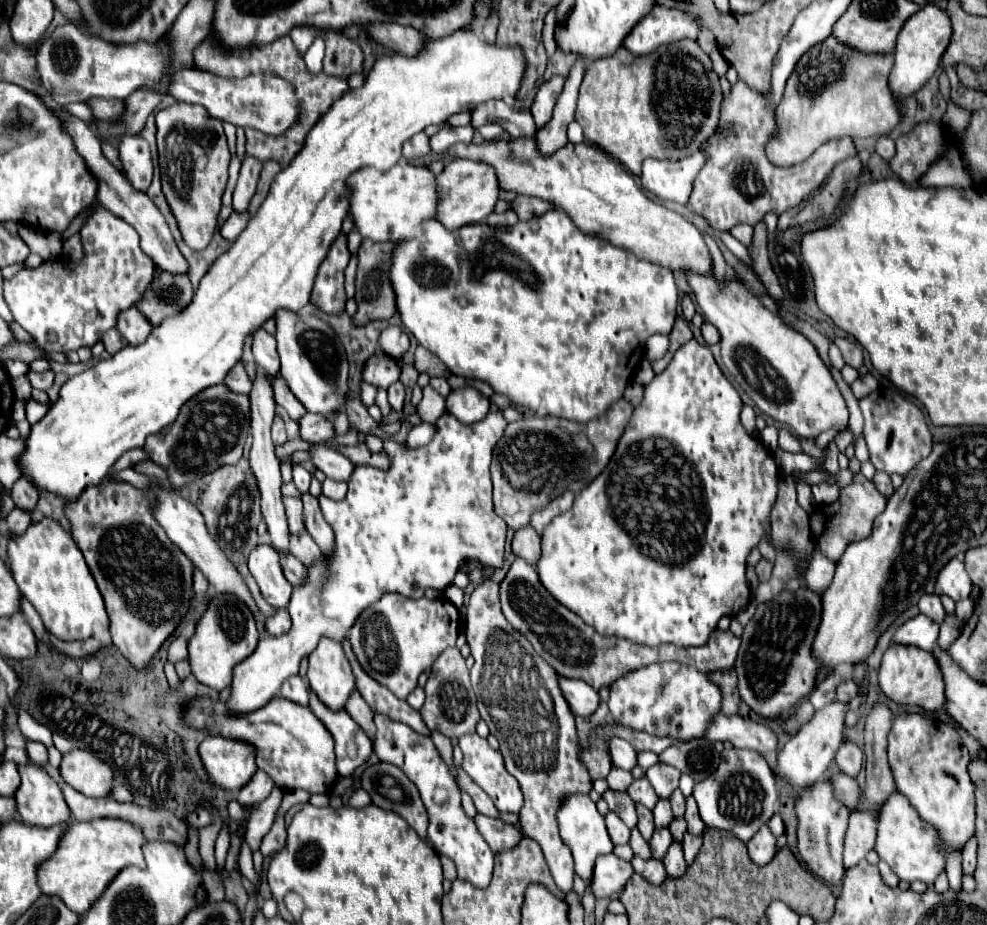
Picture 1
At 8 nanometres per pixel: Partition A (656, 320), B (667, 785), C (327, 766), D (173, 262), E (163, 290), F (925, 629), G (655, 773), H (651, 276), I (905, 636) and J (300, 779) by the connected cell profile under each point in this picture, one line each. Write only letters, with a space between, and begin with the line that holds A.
A H
B G
C J
D
E
F I

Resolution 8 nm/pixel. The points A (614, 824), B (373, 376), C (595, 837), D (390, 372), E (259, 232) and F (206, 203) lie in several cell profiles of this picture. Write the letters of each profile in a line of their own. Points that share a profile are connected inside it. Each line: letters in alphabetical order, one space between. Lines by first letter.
A
B D
C
E
F

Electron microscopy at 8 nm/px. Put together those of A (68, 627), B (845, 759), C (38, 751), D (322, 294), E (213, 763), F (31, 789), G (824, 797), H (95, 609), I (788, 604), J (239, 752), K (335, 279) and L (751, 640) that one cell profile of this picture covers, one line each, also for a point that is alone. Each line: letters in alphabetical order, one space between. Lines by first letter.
A H
B
C
D K
E J
F
G
I L

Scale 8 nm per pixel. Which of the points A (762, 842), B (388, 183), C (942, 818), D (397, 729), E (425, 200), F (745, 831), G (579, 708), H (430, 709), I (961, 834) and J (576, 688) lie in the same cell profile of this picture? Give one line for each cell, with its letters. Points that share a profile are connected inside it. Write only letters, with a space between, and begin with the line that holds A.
A
B E
C I
D
F
G J
H

